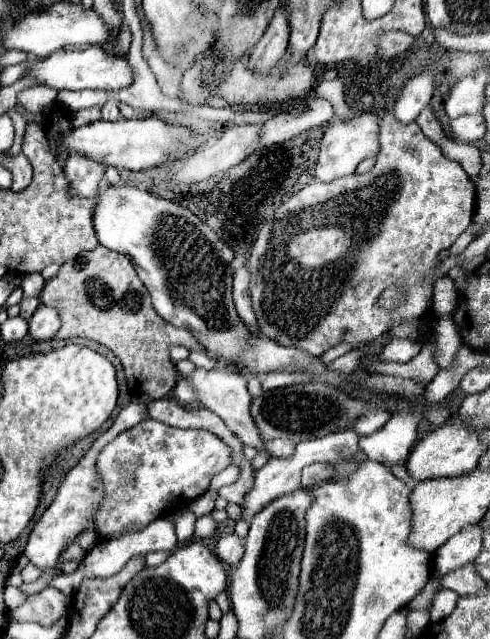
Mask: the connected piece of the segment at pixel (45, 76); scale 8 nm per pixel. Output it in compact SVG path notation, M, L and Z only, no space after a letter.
M91 46L85 50L57 50L47 58L33 62L29 74L39 84L51 86L55 90L83 90L83 88L101 88L101 90L121 90L133 84L133 70L127 62L127 56L111 54L99 46Z

